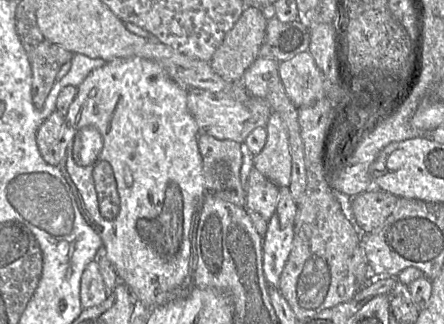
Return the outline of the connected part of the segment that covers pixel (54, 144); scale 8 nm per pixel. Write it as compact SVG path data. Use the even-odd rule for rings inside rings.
M55 110L39 126L36 134L38 149L43 159L52 166L61 162L61 142L65 117Z

